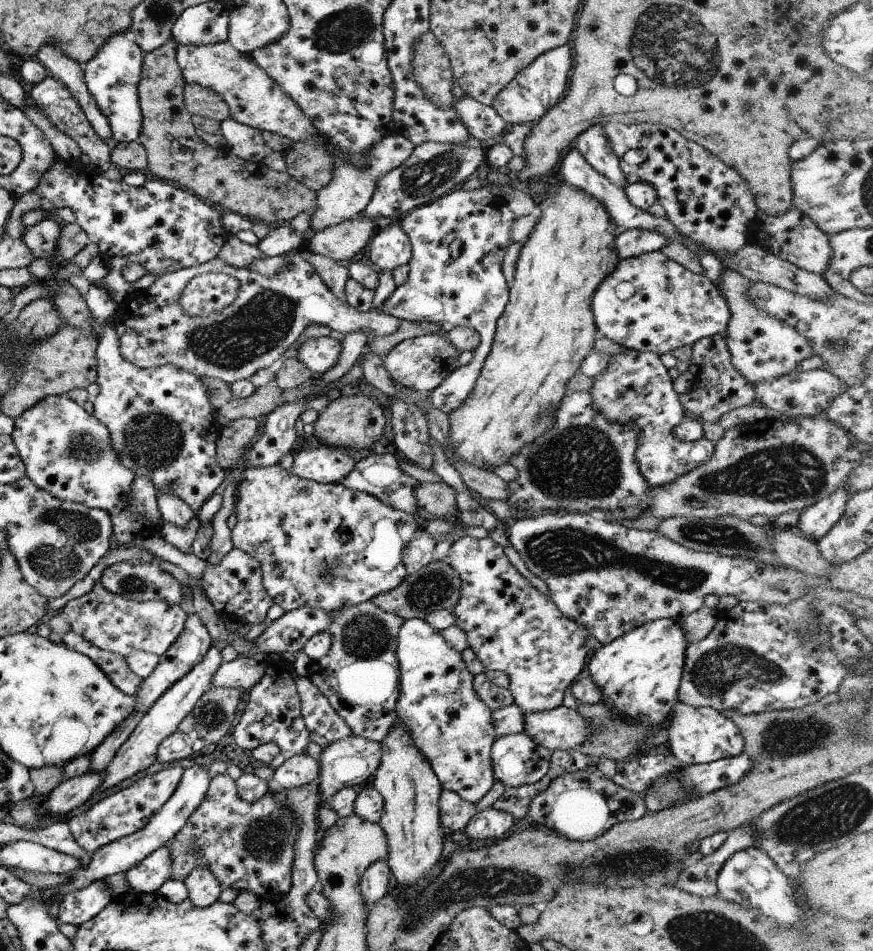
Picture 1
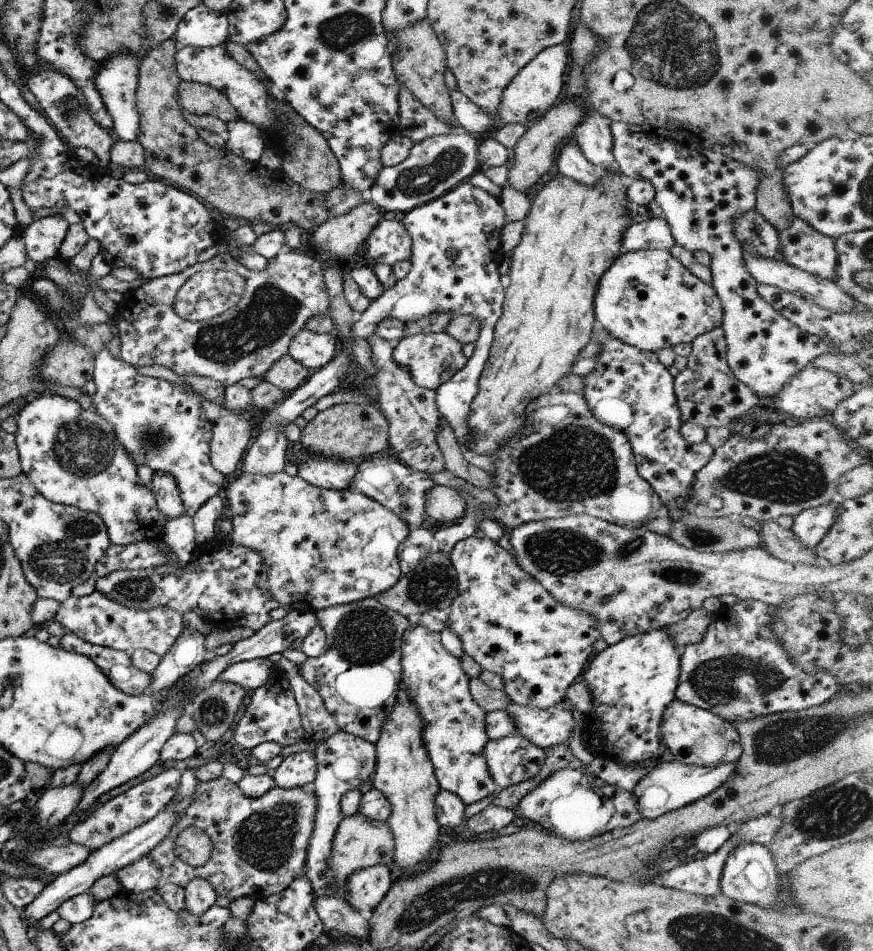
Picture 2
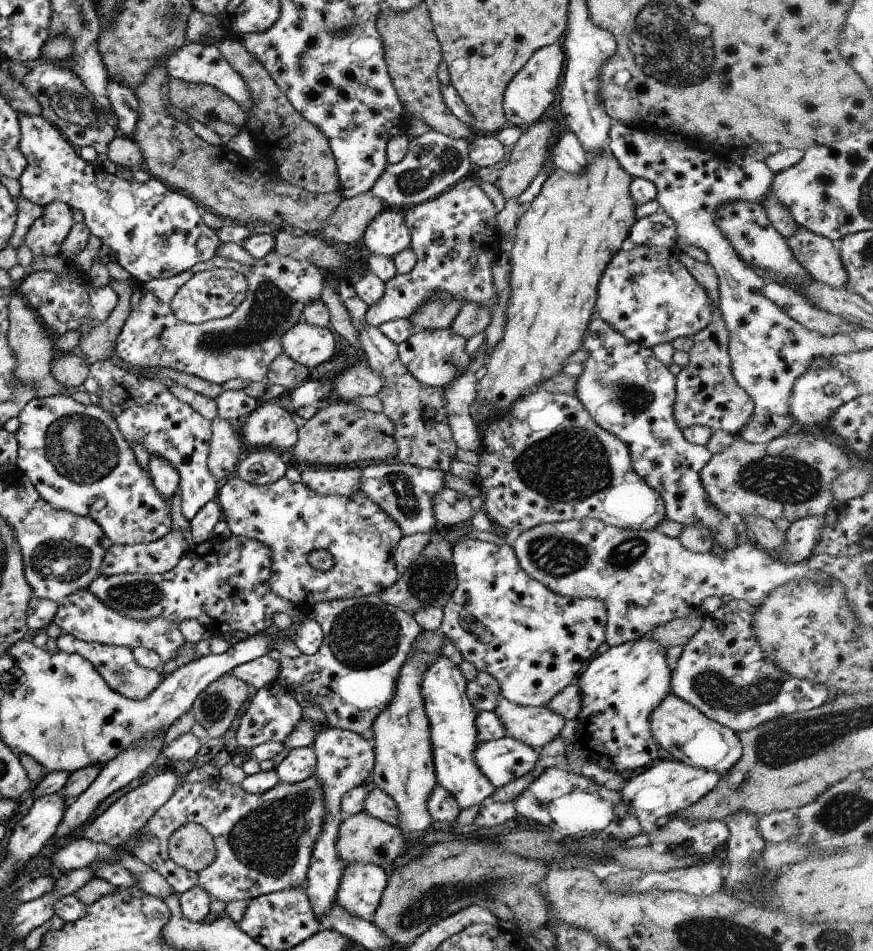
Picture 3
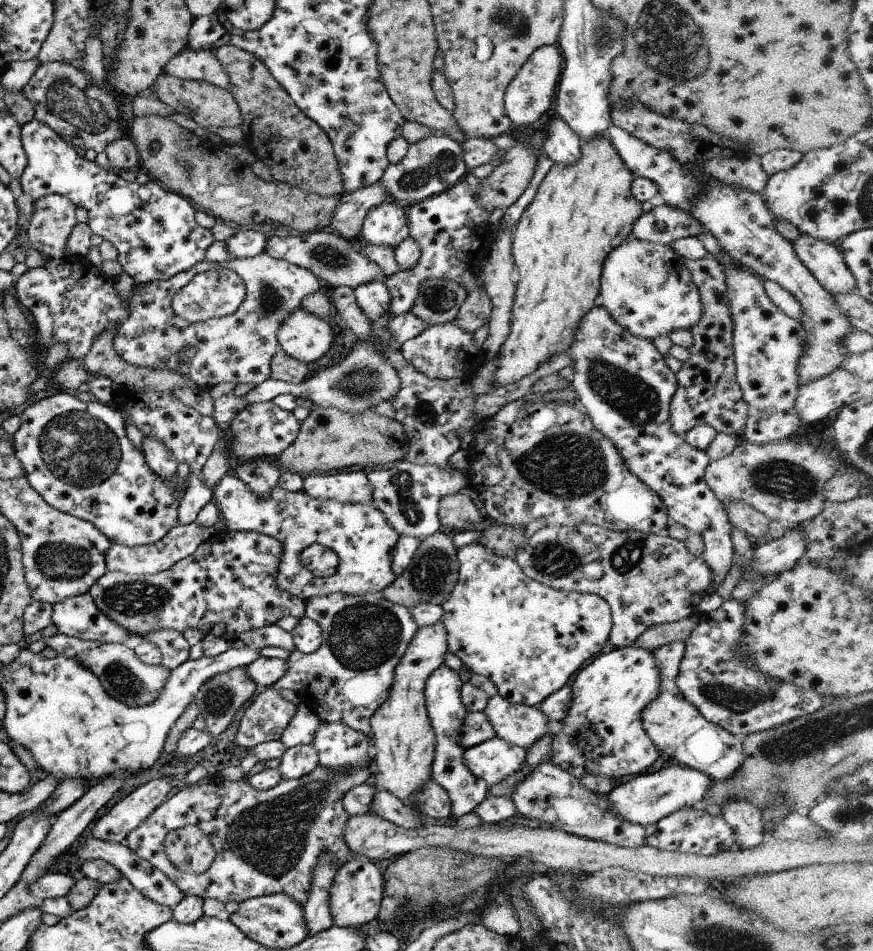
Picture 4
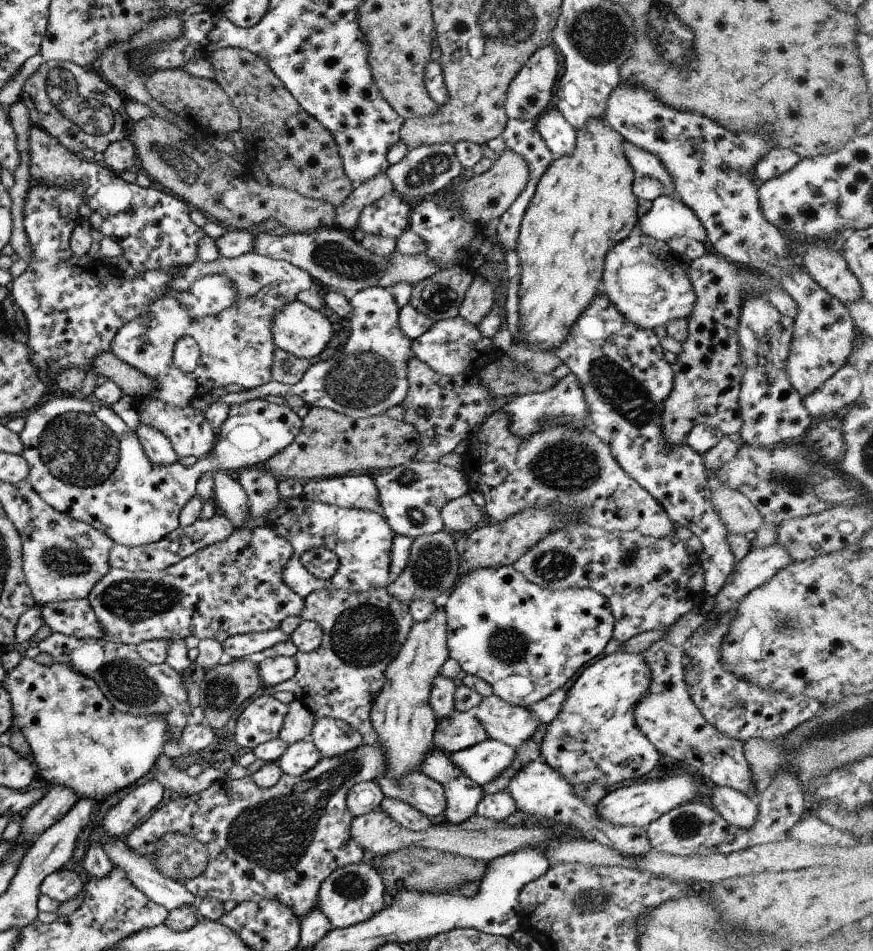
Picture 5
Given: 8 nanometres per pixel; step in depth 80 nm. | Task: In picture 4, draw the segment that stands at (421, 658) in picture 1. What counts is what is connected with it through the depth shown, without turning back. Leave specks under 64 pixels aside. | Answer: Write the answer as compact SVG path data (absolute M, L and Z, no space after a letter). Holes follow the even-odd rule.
M444 663L438 666L424 684L424 703L434 730L436 742L434 755L430 764L430 778L441 785L450 800L449 822L454 823L459 817L470 813L486 796L489 786L481 779L475 778L464 764L462 759L464 747L458 744L460 739L461 721L467 713L460 700L459 691L462 682L456 672L449 670Z

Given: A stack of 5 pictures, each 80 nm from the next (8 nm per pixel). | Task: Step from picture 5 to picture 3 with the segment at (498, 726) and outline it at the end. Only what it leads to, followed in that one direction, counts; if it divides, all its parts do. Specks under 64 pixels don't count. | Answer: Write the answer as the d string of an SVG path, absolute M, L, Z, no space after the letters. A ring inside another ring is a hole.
M499 694L491 711L499 719L508 737L536 750L559 736L565 722L562 716L545 707L513 704Z

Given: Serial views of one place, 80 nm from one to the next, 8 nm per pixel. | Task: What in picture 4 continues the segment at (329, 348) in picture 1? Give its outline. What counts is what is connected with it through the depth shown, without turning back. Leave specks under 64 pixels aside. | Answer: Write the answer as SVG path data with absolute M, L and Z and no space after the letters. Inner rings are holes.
M299 306L281 321L275 338L286 355L307 364L321 358L329 350L333 336L329 321Z

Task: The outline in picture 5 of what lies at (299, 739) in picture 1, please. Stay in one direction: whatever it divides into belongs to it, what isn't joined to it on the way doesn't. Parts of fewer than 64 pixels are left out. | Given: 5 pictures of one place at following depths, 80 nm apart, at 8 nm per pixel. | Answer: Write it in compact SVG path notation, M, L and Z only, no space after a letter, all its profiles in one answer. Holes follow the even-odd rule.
M260 695L249 702L237 719L233 740L237 746L252 750L258 744L277 737L281 728L286 705L271 695Z

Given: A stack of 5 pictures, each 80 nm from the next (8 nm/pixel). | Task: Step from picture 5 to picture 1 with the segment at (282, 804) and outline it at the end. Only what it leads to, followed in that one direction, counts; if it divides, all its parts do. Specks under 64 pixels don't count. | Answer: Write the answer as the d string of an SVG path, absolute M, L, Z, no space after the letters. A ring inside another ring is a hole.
M227 773L209 779L203 800L192 810L185 824L164 844L170 854L169 879L183 882L195 869L209 869L219 883L221 891L231 889L237 894L253 892L270 906L280 899L290 887L294 845L298 835L298 822L294 812L265 793L252 803L244 801L237 793Z

